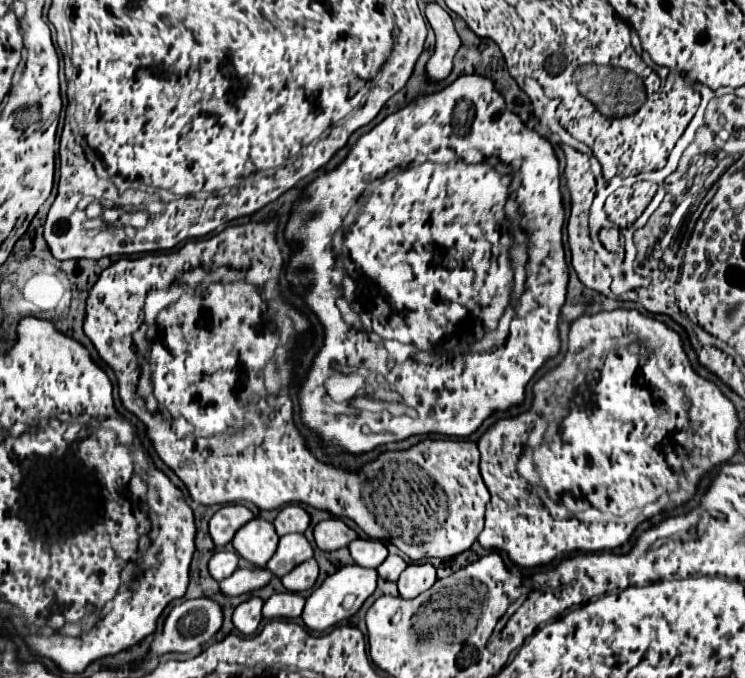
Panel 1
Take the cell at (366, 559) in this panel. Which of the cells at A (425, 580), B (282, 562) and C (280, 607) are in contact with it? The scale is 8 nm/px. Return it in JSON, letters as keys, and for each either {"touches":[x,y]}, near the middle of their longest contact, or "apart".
{"A":"apart","B":"apart","C":"apart"}

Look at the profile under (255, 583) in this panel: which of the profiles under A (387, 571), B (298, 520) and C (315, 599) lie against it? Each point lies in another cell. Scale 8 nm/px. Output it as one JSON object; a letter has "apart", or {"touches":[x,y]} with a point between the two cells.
{"A":"apart","B":"apart","C":"apart"}

